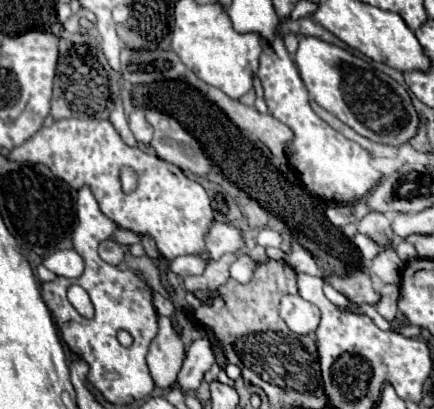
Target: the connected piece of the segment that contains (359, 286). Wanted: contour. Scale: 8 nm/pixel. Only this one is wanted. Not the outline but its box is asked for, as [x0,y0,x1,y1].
[326,272,378,302]

